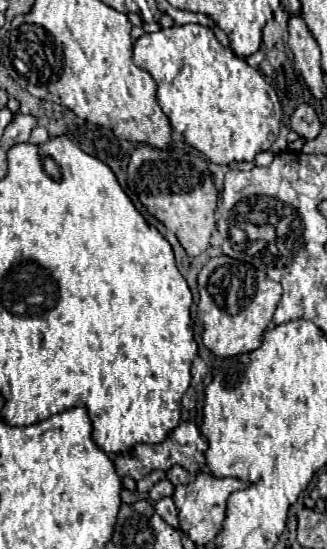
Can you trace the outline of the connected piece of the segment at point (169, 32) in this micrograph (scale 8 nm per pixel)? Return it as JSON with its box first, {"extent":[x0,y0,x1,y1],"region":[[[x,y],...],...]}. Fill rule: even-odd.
{"extent":[133,24,281,164],"region":[[[185,24],[143,34],[133,44],[133,62],[155,78],[159,106],[167,114],[173,130],[179,132],[187,144],[199,150],[213,164],[243,160],[251,162],[259,152],[271,148],[275,140],[271,126],[273,106],[281,104],[276,91],[265,82],[257,68],[249,66],[243,58],[237,58],[231,50],[221,46],[209,28],[199,24]]]}

